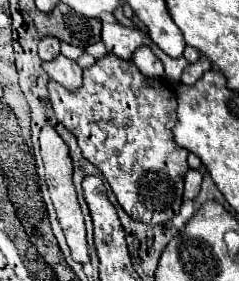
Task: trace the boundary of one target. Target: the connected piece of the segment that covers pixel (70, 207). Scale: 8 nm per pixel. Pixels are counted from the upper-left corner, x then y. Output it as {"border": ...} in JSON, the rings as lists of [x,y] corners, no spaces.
{"border":[[[43,126],[41,134],[39,134],[39,146],[41,146],[41,158],[45,164],[45,180],[49,186],[49,194],[51,200],[55,204],[57,210],[57,220],[63,228],[63,234],[67,238],[67,246],[71,250],[71,256],[75,262],[87,264],[89,262],[89,250],[87,250],[87,240],[85,240],[85,222],[83,222],[83,214],[81,214],[81,206],[77,202],[77,194],[75,194],[75,186],[71,180],[73,174],[73,164],[71,164],[71,156],[69,156],[69,148],[67,144],[59,138],[59,134],[55,132],[55,128],[51,126]]]}

